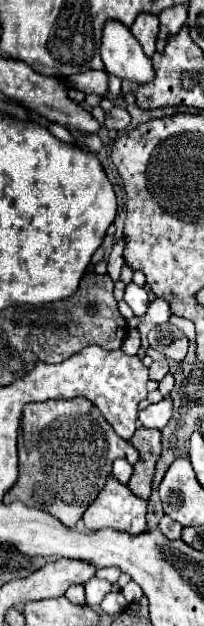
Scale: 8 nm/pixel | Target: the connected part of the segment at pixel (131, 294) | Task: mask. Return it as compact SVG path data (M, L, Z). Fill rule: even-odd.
M130 283L126 285L126 293L124 293L124 301L132 307L132 311L142 317L148 309L148 291L144 287L138 287L136 283Z

